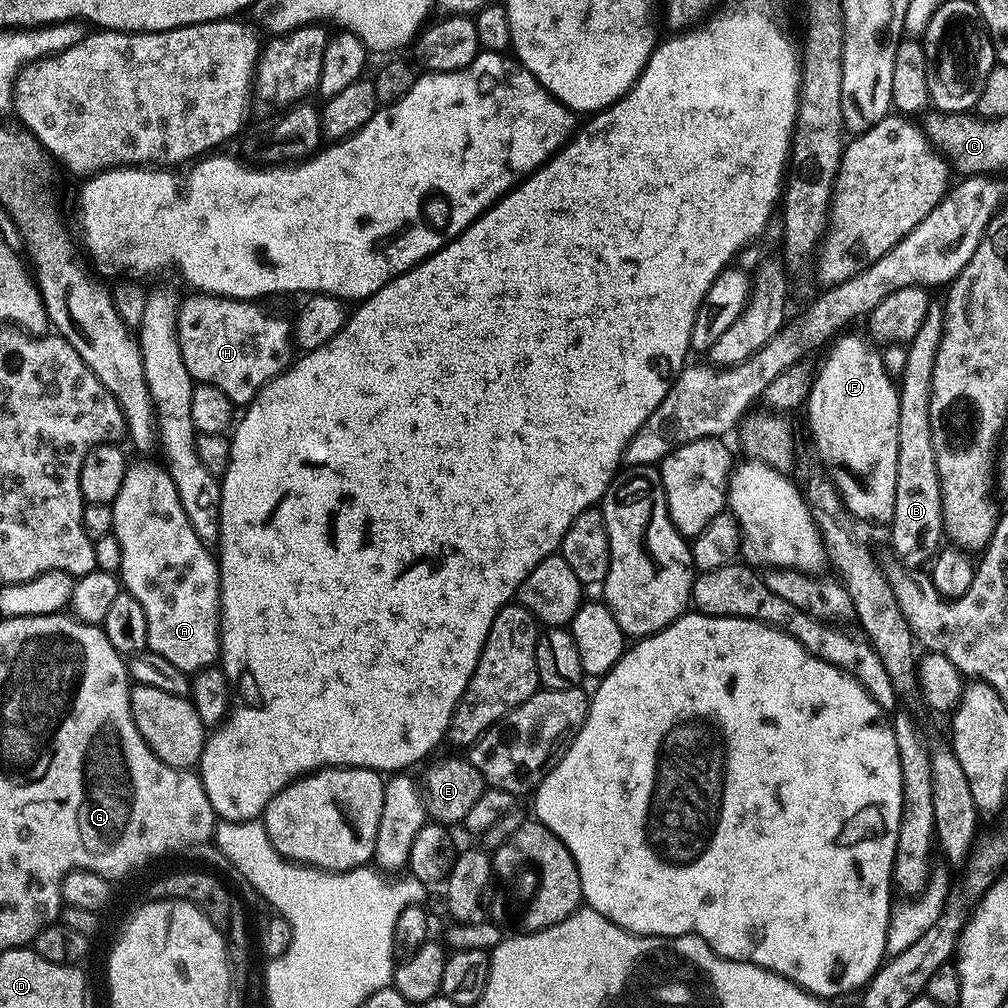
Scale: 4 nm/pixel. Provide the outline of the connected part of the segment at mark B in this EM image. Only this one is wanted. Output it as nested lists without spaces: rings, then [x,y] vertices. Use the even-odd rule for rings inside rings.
[[[929,307],[918,334],[907,345],[906,366],[898,384],[900,413],[898,414],[898,482],[894,490],[894,518],[890,525],[892,548],[905,564],[920,566],[924,556],[937,551],[944,531],[941,516],[940,479],[934,462],[934,444],[930,438],[928,414],[929,390],[936,350],[944,328],[944,310]]]

